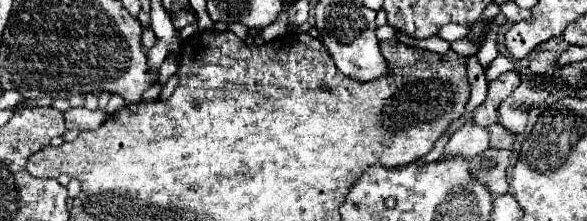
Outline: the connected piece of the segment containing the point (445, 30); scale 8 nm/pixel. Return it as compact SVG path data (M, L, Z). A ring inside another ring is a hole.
M447 23L447 25L443 25L443 27L439 29L439 37L441 37L441 39L445 39L445 41L449 41L449 43L453 43L453 41L457 41L457 39L463 39L465 35L469 35L471 27L473 27L473 25Z

